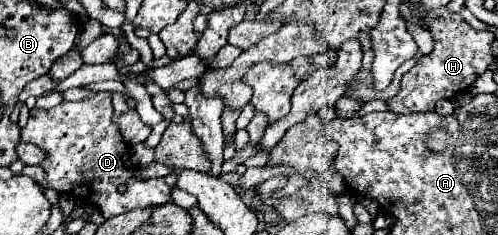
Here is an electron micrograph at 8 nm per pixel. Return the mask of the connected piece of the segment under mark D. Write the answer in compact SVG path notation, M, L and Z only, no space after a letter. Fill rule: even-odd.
M99 92L81 102L63 102L51 110L31 108L27 126L21 130L21 140L31 142L45 150L47 158L41 162L45 170L41 190L53 188L59 194L71 194L103 212L105 218L125 214L133 208L149 208L171 202L171 188L163 178L137 180L137 168L131 162L131 146L121 138L119 128L111 122L113 104L111 94ZM127 184L125 194L117 192L117 186Z

